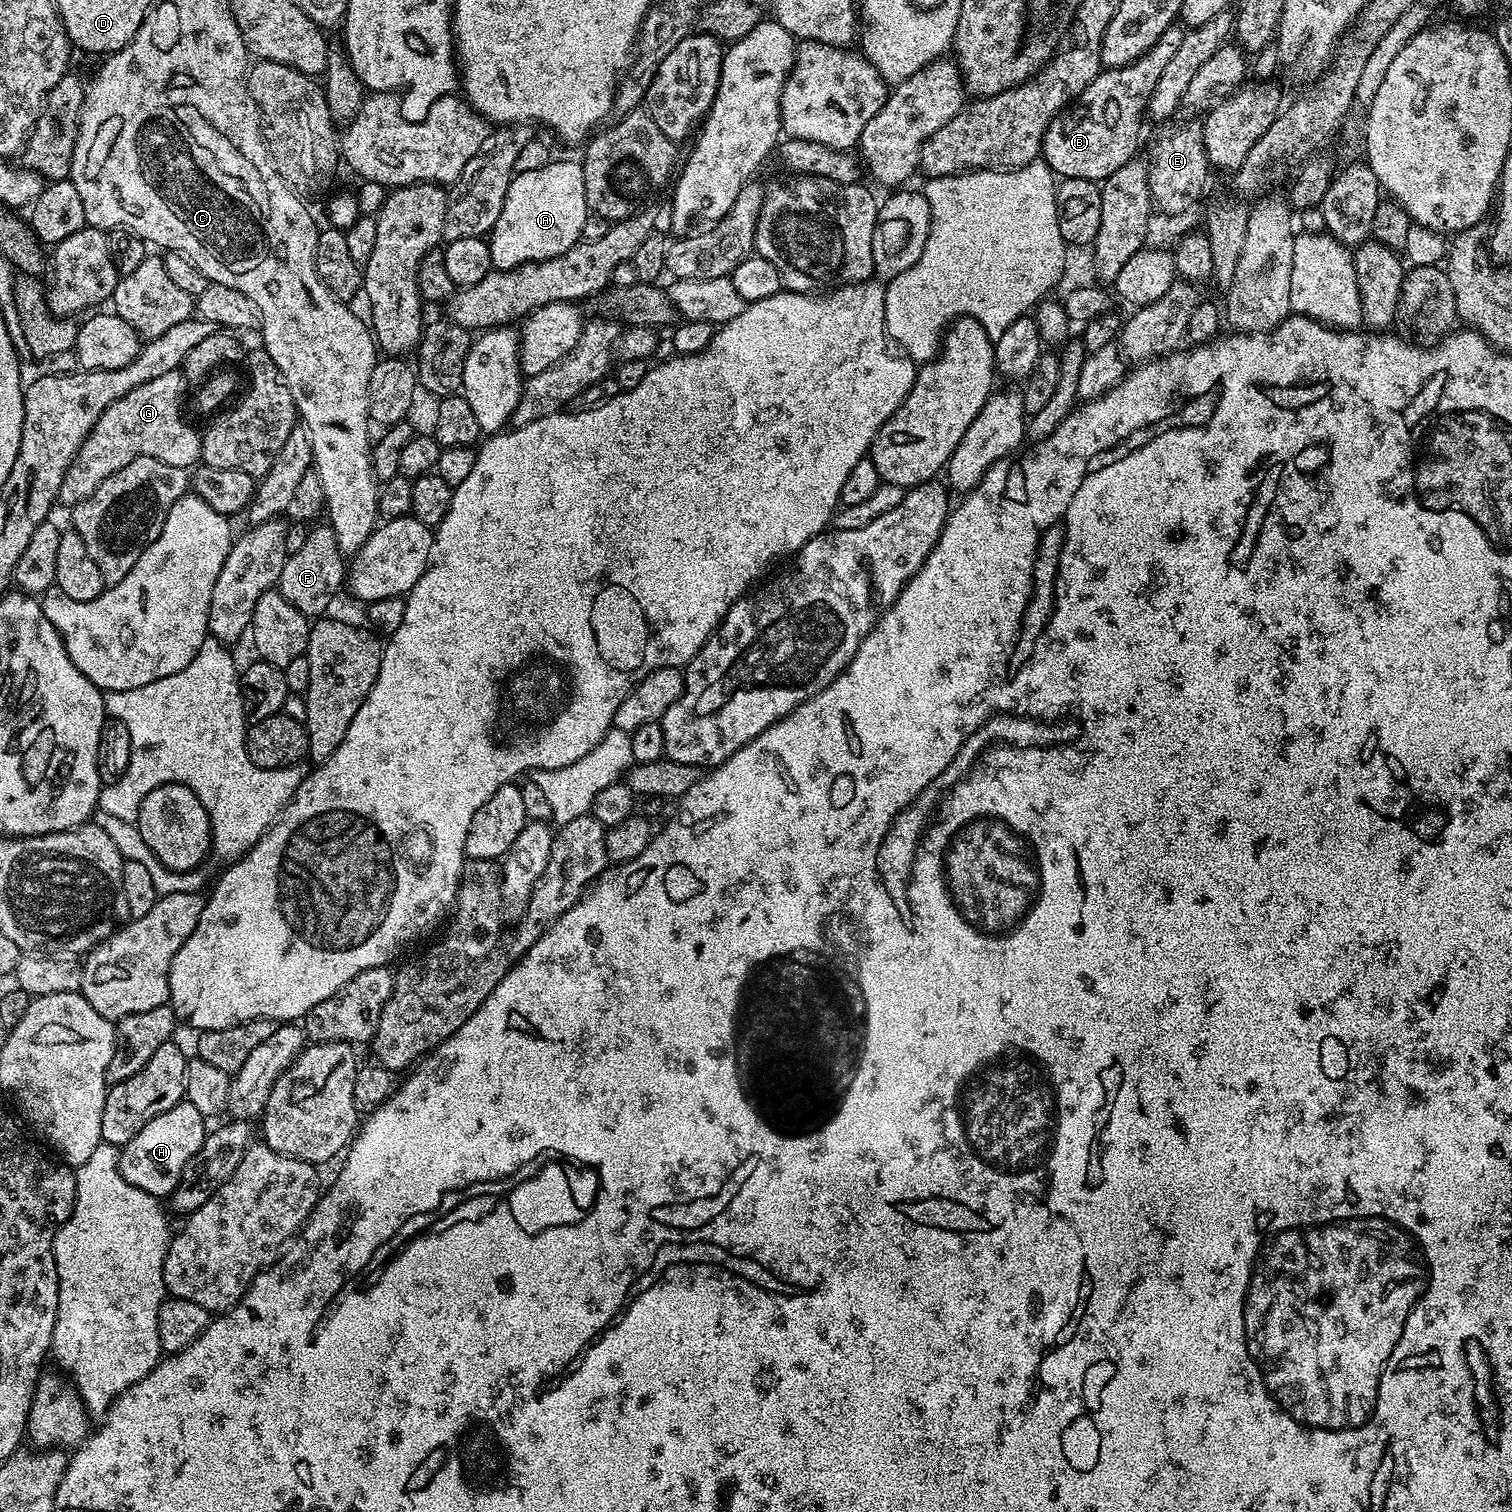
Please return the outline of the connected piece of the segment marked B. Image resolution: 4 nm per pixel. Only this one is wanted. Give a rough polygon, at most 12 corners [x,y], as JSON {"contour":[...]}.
{"contour":[[1185,29],[1099,72],[1040,150],[1057,177],[1103,182],[1137,155],[1140,119]]}

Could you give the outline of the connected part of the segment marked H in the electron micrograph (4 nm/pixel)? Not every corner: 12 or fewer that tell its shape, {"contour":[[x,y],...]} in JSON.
{"contour":[[187,1102],[150,1118],[120,1148],[122,1178],[171,1197],[202,1146]]}

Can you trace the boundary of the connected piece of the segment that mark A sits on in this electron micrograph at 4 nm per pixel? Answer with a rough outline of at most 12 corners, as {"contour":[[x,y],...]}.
{"contour":[[584,166],[516,172],[493,269],[566,254],[589,215]]}

